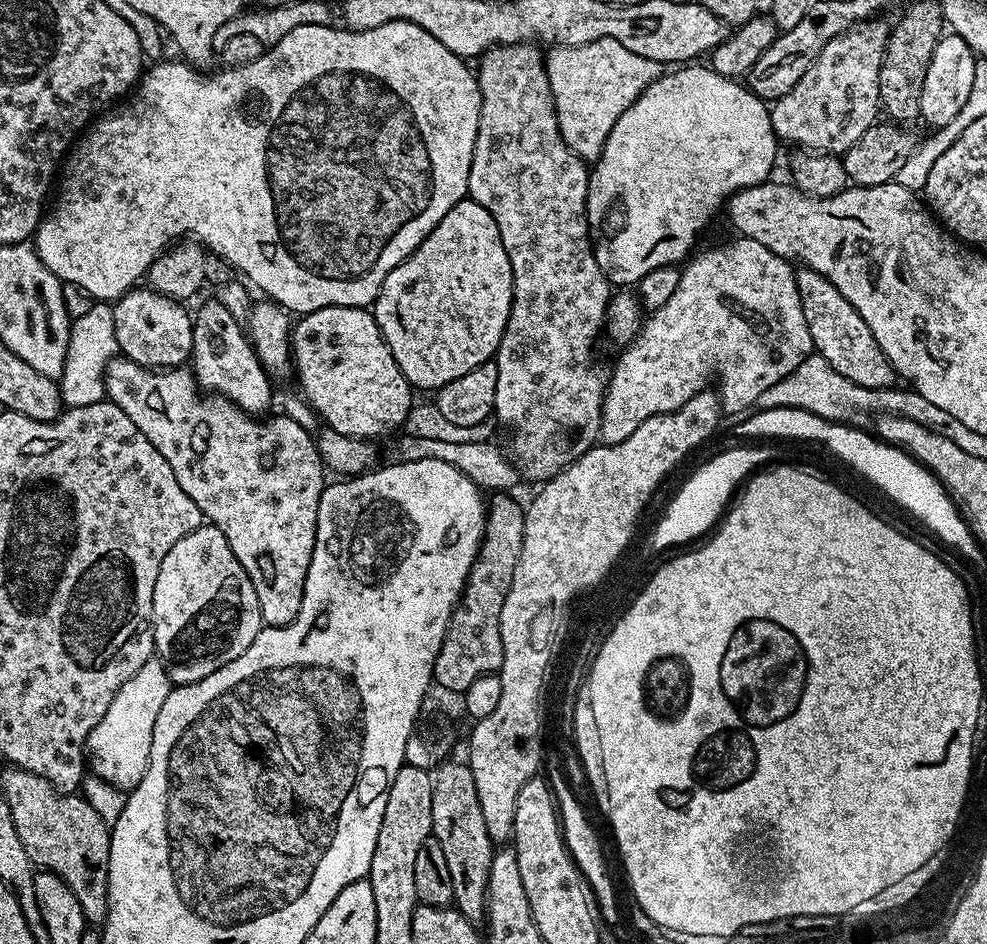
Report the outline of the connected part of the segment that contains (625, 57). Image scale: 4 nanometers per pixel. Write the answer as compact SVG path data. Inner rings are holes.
M598 38L598 42L586 42L586 46L553 47L547 53L546 63L560 133L568 149L585 162L595 162L600 157L610 130L614 130L614 122L618 122L618 118L630 110L646 86L653 84L662 75L662 66L658 62L630 54L630 50L626 50L626 46L614 38Z

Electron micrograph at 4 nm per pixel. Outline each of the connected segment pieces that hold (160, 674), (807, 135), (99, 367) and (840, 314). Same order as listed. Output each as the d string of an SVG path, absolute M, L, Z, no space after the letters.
M158 658L148 660L146 666L142 666L142 670L138 670L138 674L134 674L134 678L130 678L130 682L126 682L126 686L118 690L118 694L114 694L114 702L110 702L110 710L106 710L98 726L90 730L86 752L90 757L91 771L93 768L106 783L113 784L116 788L124 788L123 790L136 788L138 782L142 782L150 762L154 718L158 718L158 710L162 710L162 702L166 702L169 691L170 681L164 669L164 663Z
M873 18L854 25L848 31L838 34L826 46L822 46L822 54L798 78L794 90L786 94L782 99L771 105L772 128L776 131L781 141L789 140L796 144L797 149L811 150L816 154L842 154L866 130L870 130L872 124L877 123L882 109L879 96L879 70L882 69L884 51L887 48L890 31L889 21L880 20L884 18Z
M95 301L90 310L86 310L84 314L71 321L66 366L63 367L63 374L59 381L61 401L67 407L81 408L105 399L104 368L118 353L112 307L105 301Z
M801 267L796 272L796 285L800 291L802 314L806 314L806 326L810 330L812 347L842 378L850 378L858 386L867 388L891 388L897 383L896 371L892 363L882 354L870 326L862 322L858 310L838 294L838 290L822 274Z

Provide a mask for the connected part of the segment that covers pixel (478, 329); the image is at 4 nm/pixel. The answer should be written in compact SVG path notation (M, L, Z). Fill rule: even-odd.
M465 198L457 202L455 206L445 214L442 218L442 222L438 222L438 226L434 226L432 233L419 244L415 252L410 253L407 260L403 260L397 268L390 270L390 274L382 282L380 293L376 296L374 301L374 315L376 317L376 324L380 328L382 338L390 350L394 362L398 362L402 374L407 378L413 389L416 390L420 390L420 388L435 390L446 386L446 382L454 382L454 378L462 378L462 374L474 370L474 366L478 366L482 362L493 359L496 355L496 348L500 344L502 334L508 325L508 315L511 309L512 267L510 266L510 258L506 254L506 246L502 246L502 238L500 237L498 226L494 222L494 218L485 208L478 206L478 202L474 202L471 198Z

